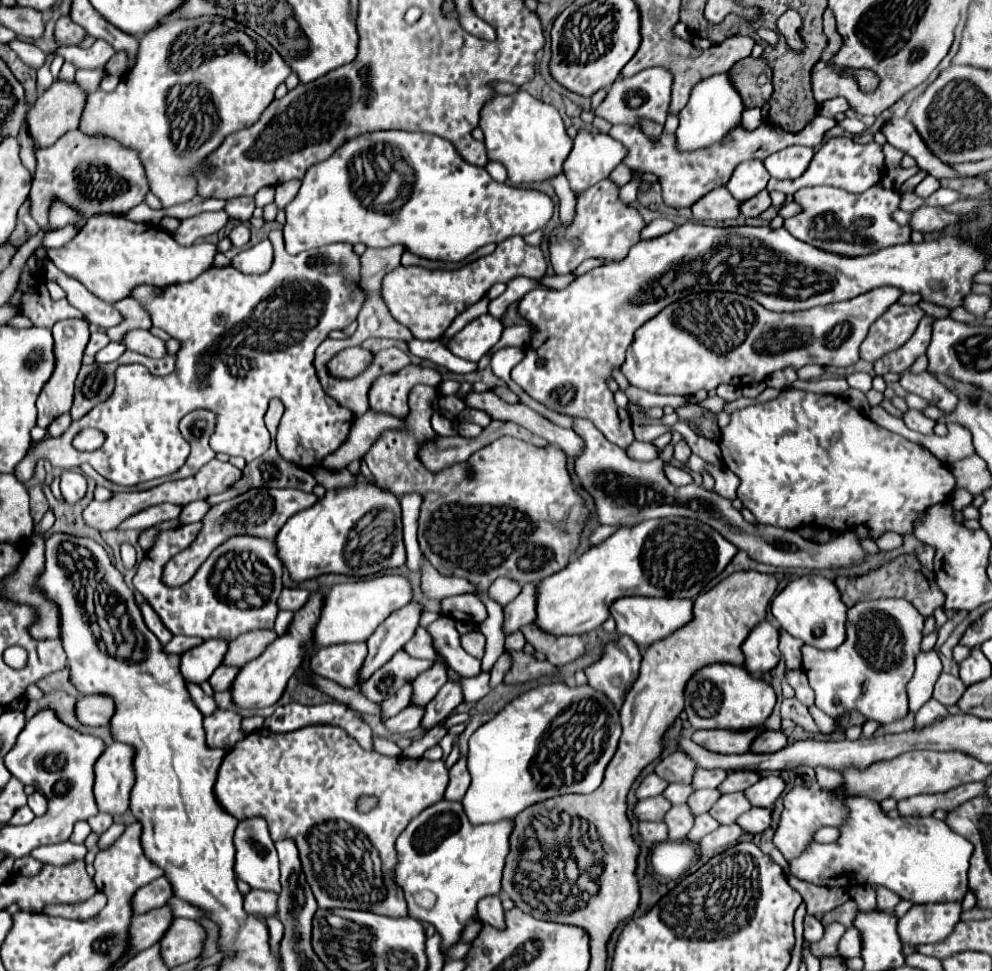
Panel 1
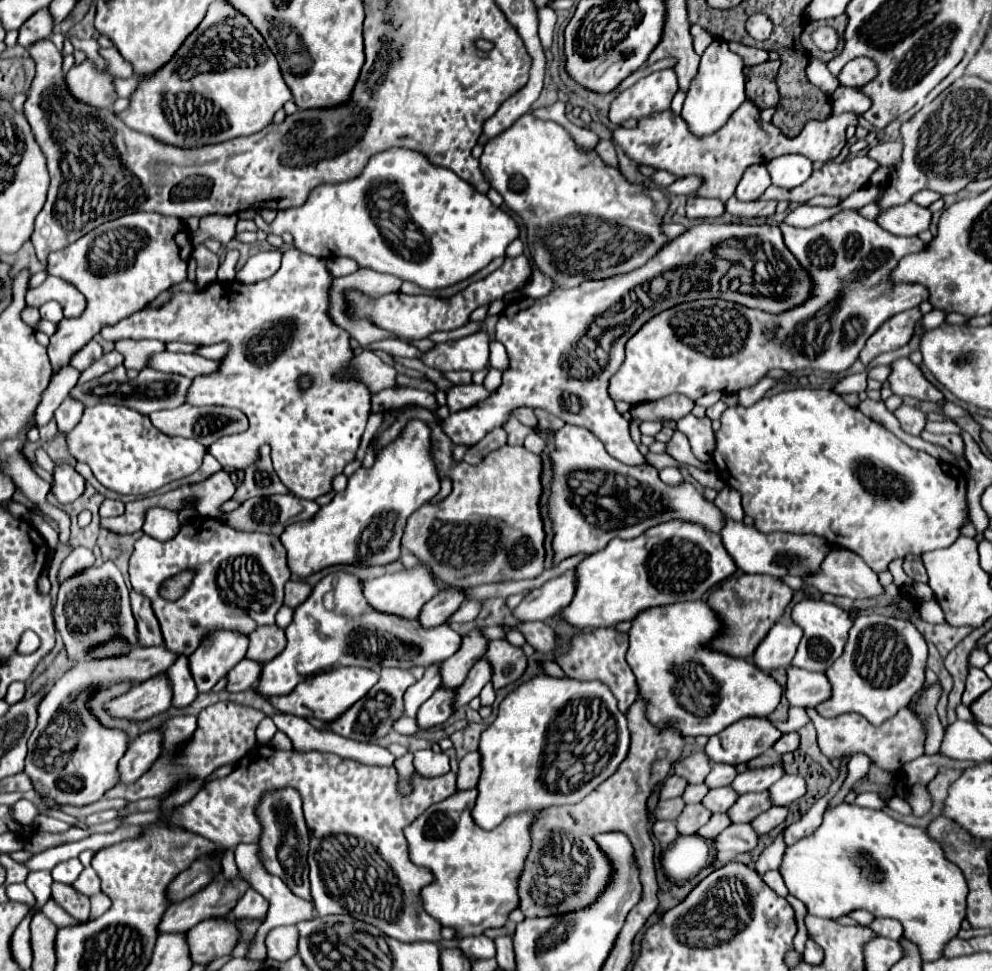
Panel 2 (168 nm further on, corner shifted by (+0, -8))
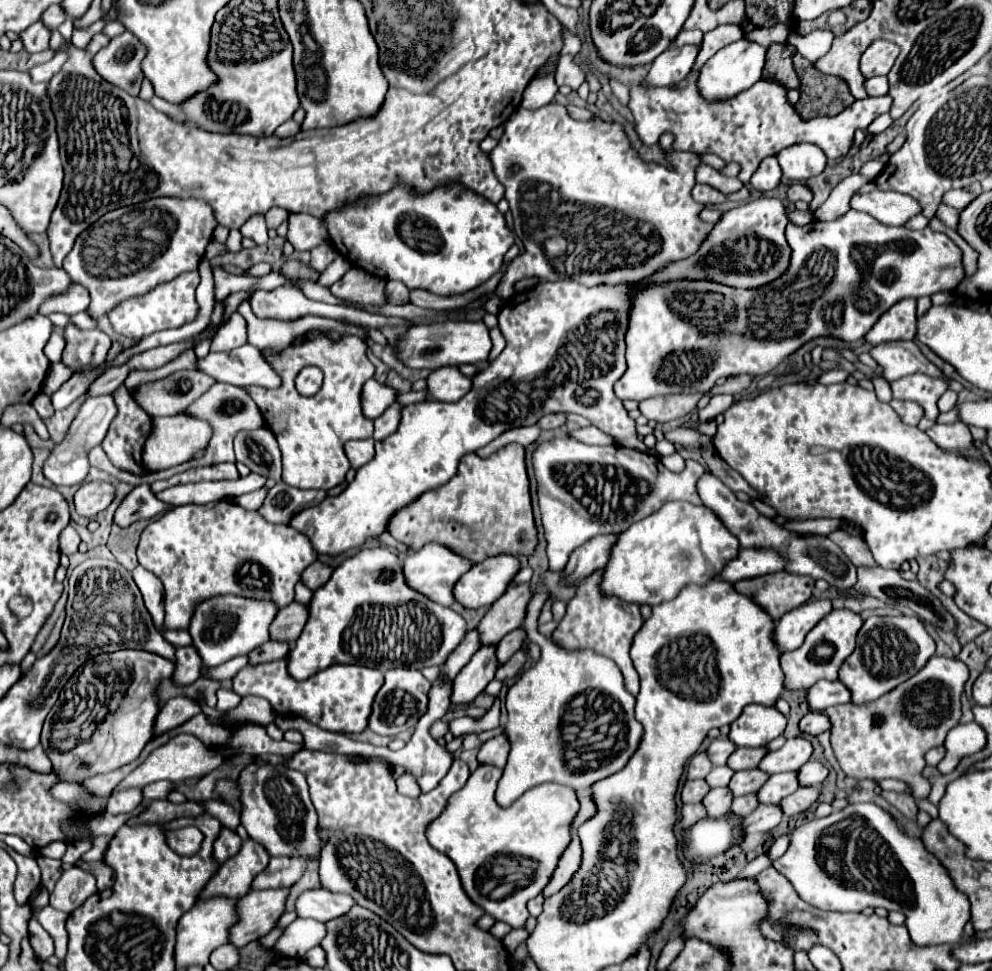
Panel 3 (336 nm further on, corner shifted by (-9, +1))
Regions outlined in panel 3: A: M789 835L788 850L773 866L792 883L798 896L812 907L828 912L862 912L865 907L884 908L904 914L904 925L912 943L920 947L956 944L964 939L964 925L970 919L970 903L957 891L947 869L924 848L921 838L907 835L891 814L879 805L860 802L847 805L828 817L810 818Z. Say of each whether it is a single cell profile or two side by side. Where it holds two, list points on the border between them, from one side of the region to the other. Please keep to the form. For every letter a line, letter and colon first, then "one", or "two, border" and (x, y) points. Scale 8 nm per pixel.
A: one

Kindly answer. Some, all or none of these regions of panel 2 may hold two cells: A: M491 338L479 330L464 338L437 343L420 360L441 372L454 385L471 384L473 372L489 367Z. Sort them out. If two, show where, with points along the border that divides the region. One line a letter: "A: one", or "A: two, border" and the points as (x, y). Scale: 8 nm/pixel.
A: two, border (443, 372), (452, 369), (465, 369), (472, 373)

